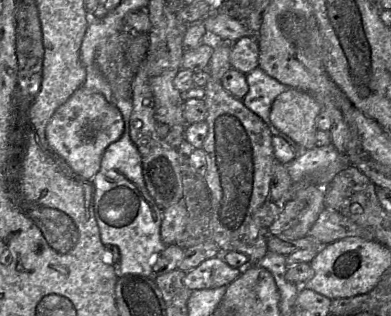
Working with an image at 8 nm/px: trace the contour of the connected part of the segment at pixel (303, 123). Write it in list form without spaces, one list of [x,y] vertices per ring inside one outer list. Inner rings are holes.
[[[290,88],[274,100],[270,111],[271,124],[288,136],[299,149],[315,146],[315,132],[321,104],[309,93]]]

